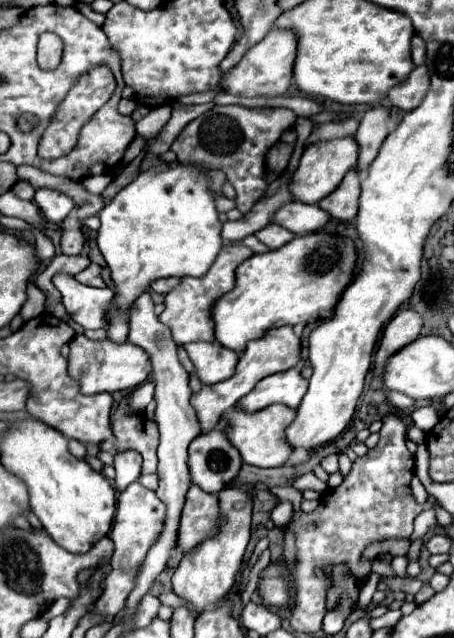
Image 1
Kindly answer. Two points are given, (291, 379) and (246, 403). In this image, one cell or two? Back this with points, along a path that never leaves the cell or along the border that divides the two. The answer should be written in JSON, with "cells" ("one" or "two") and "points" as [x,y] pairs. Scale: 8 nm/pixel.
{"cells":"one","points":[[283,392]]}

